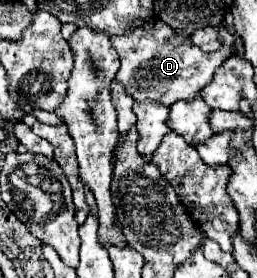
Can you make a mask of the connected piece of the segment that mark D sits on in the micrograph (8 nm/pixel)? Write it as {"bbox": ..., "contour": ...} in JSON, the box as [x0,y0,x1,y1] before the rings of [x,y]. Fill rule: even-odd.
{"bbox":[110,19,234,105],"contour":[[[152,19],[148,25],[142,25],[128,35],[110,39],[112,47],[120,55],[120,69],[116,73],[116,79],[136,101],[144,101],[148,97],[160,97],[164,105],[172,105],[180,99],[188,101],[206,85],[210,85],[214,71],[234,55],[234,35],[228,29],[220,29],[218,39],[222,41],[222,49],[216,53],[204,53],[192,43],[190,37],[176,33],[170,25],[164,25],[162,19]]]}

